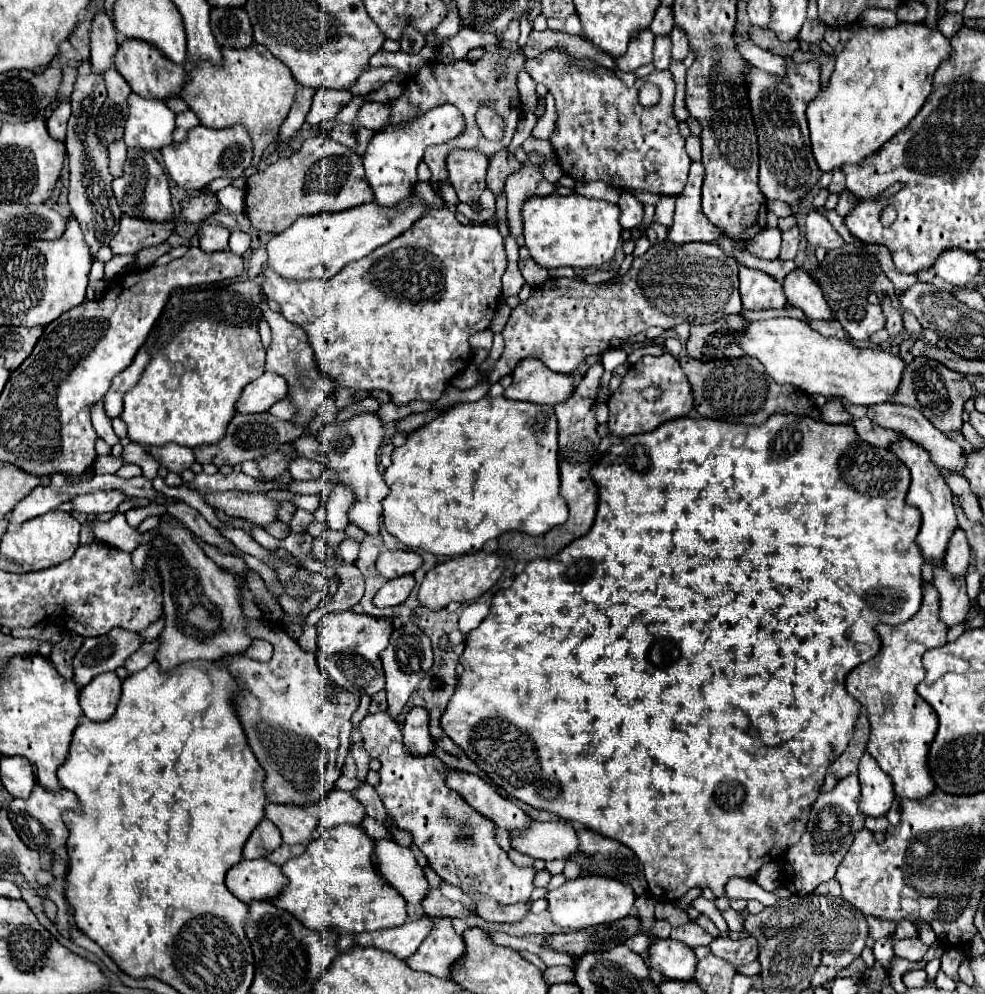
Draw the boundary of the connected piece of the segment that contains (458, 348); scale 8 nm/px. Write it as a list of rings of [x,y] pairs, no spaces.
[[[428,208],[424,210],[424,216],[420,220],[416,220],[416,224],[412,224],[408,230],[404,230],[400,234],[400,238],[396,238],[396,252],[394,258],[362,258],[356,262],[350,262],[348,266],[344,266],[336,278],[330,280],[284,280],[278,274],[270,272],[266,276],[264,282],[264,294],[268,300],[276,300],[280,304],[280,314],[292,322],[298,324],[300,328],[306,330],[308,340],[316,352],[316,362],[320,366],[320,372],[324,376],[334,378],[334,382],[342,388],[358,388],[364,392],[370,392],[374,388],[382,388],[386,392],[392,394],[392,400],[398,404],[406,404],[410,400],[438,400],[442,396],[444,384],[448,380],[452,380],[462,368],[466,368],[466,364],[470,364],[472,358],[472,350],[468,344],[468,338],[480,330],[486,330],[490,326],[490,320],[496,312],[496,304],[498,304],[498,294],[502,290],[502,274],[506,270],[506,252],[504,252],[504,238],[500,236],[496,226],[488,226],[488,224],[462,224],[454,212],[450,212],[448,208]]]

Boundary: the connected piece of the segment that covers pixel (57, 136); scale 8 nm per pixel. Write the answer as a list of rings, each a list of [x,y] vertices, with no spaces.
[[[62,102],[54,112],[52,116],[46,120],[48,124],[48,134],[54,138],[54,140],[60,140],[64,142],[66,140],[66,122],[70,118],[70,104],[68,102]]]

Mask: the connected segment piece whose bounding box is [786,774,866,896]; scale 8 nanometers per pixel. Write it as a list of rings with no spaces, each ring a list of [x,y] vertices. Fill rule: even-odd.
[[[856,774],[842,778],[834,786],[832,792],[818,796],[818,800],[814,802],[814,806],[810,810],[806,832],[786,852],[786,868],[790,872],[788,886],[794,894],[806,896],[806,894],[814,892],[816,886],[822,884],[824,880],[834,878],[844,854],[848,852],[848,848],[854,840],[854,834],[858,830],[862,830],[862,826],[864,826],[866,816],[858,810],[858,800],[860,800],[860,784],[858,784]]]

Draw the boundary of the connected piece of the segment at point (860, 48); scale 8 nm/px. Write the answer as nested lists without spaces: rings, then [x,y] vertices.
[[[900,22],[894,28],[860,28],[846,42],[844,50],[836,56],[836,64],[828,82],[828,88],[820,92],[808,106],[808,126],[812,152],[822,172],[836,170],[844,164],[858,164],[868,154],[876,152],[884,142],[908,126],[918,114],[926,98],[932,94],[934,74],[944,60],[952,56],[950,40],[938,30],[926,24]]]

